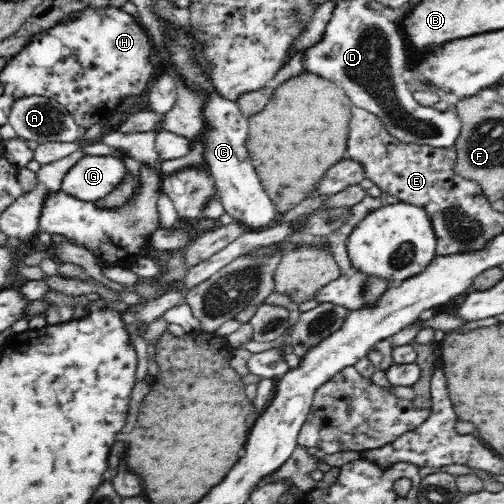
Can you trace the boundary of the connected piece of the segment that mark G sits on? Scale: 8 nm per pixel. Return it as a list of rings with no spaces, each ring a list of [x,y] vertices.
[[[83,156],[64,175],[61,189],[80,200],[95,201],[112,191],[127,172],[121,158]]]

